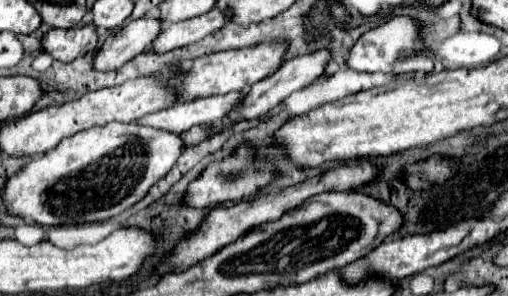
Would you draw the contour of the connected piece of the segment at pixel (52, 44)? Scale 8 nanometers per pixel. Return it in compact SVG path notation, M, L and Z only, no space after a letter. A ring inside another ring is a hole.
M82 24L68 30L50 30L42 40L42 50L46 50L54 60L72 62L96 48L96 28L94 24Z

